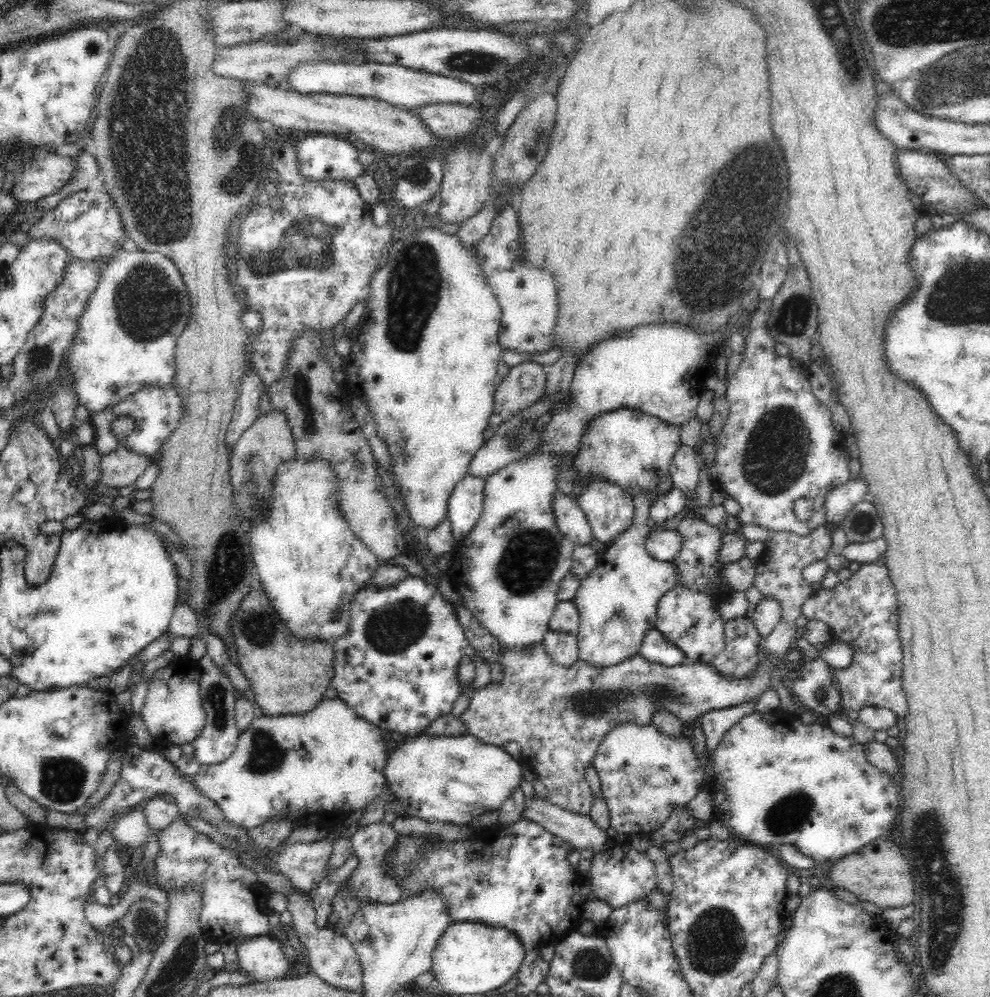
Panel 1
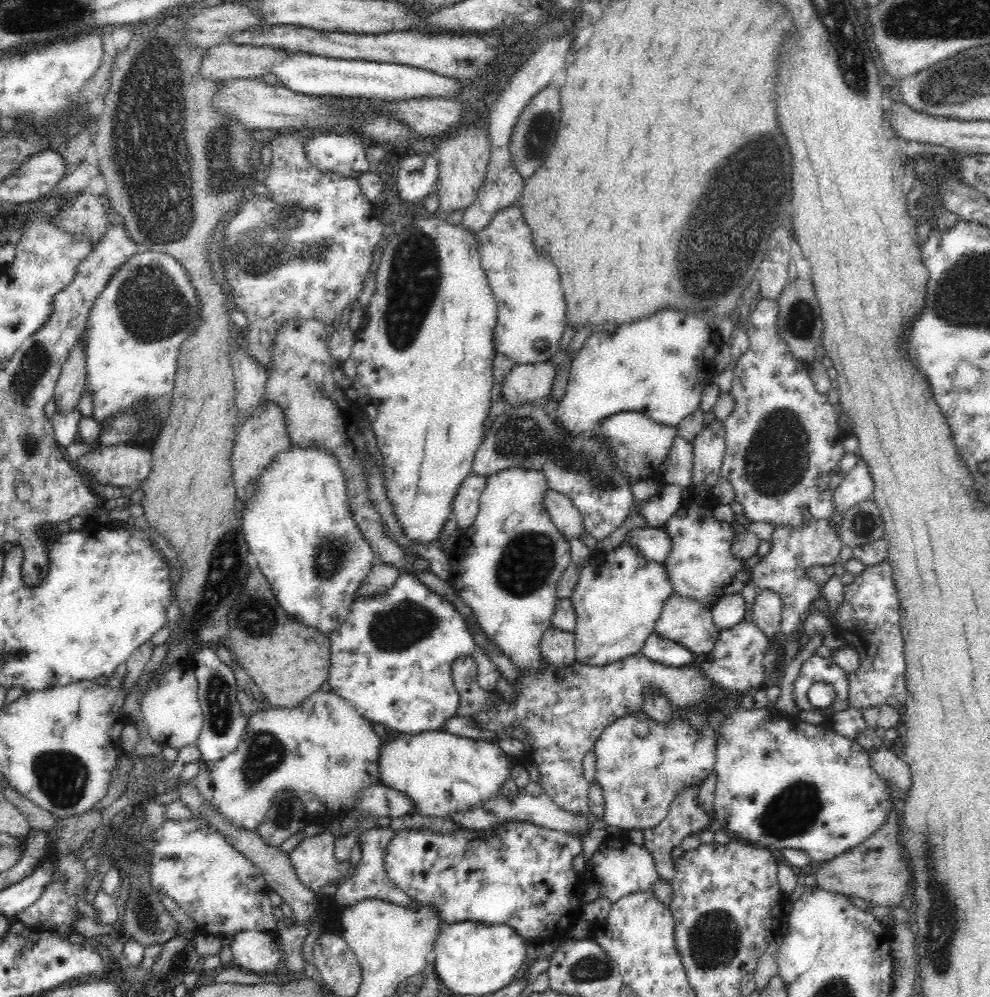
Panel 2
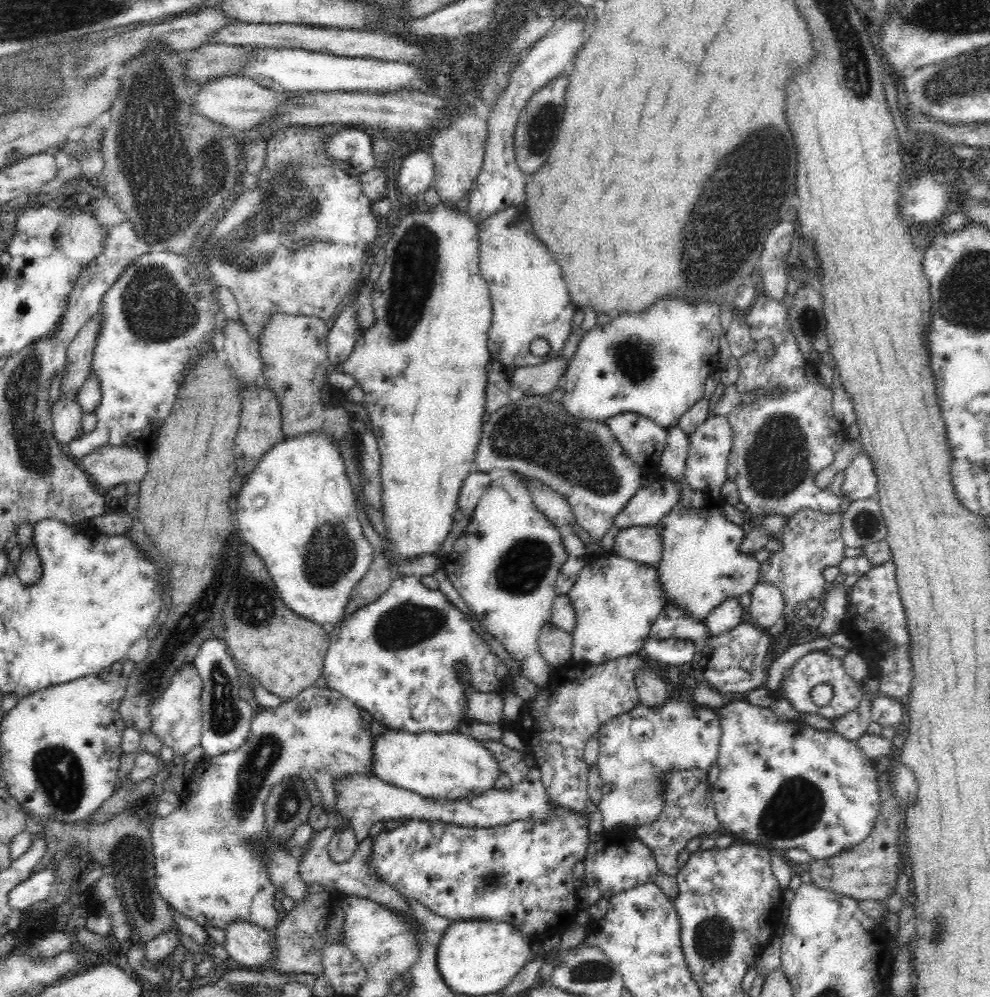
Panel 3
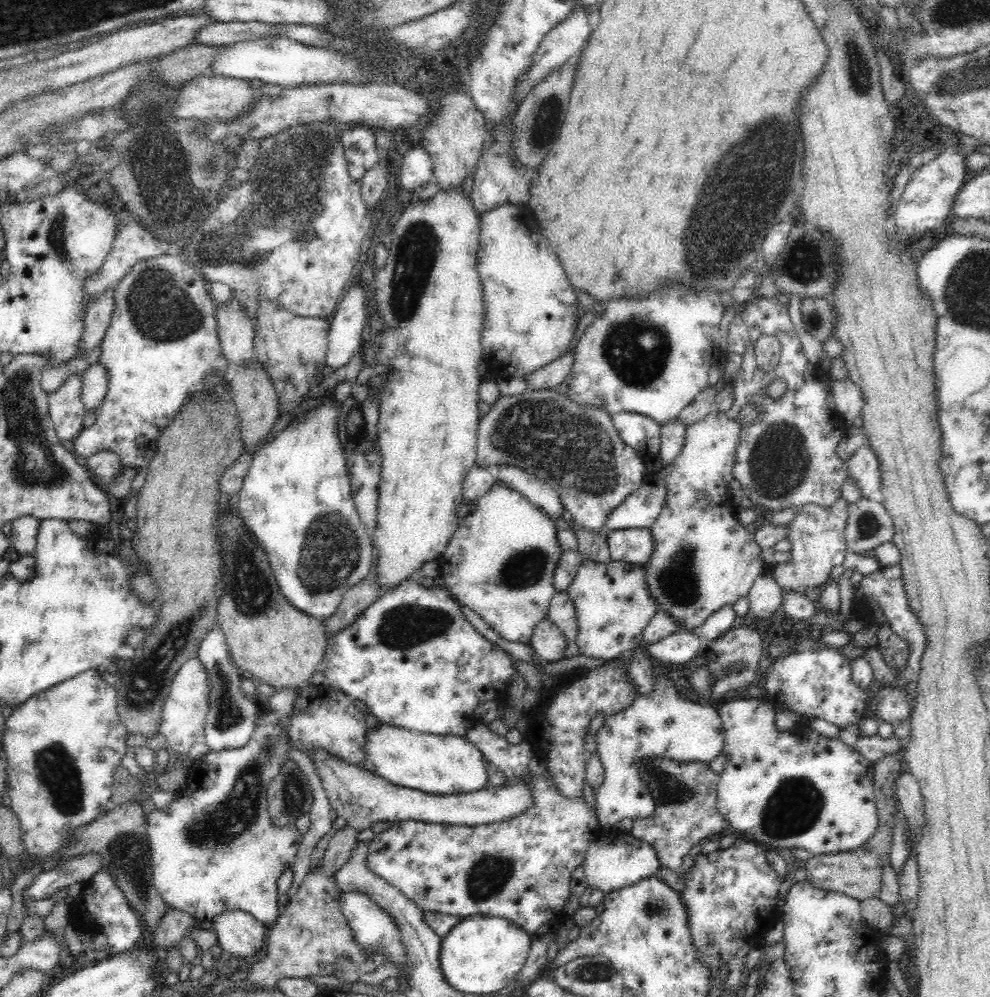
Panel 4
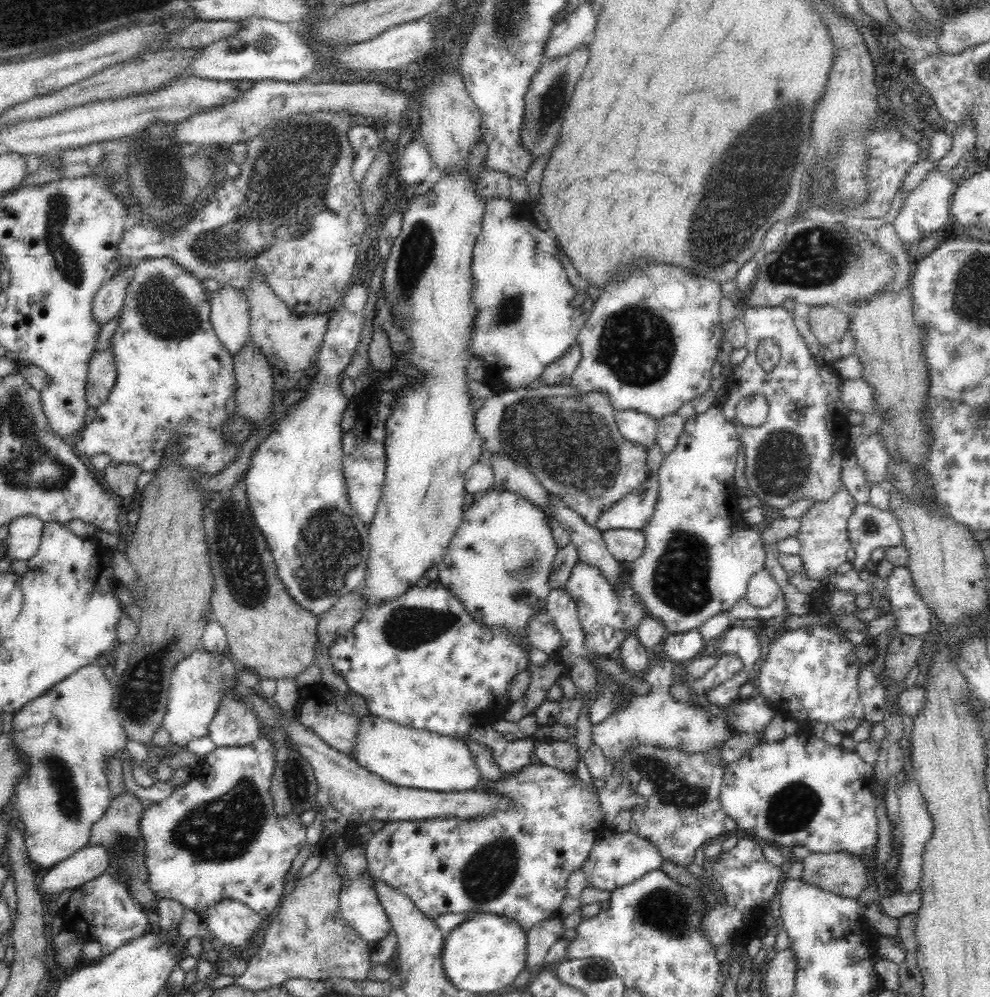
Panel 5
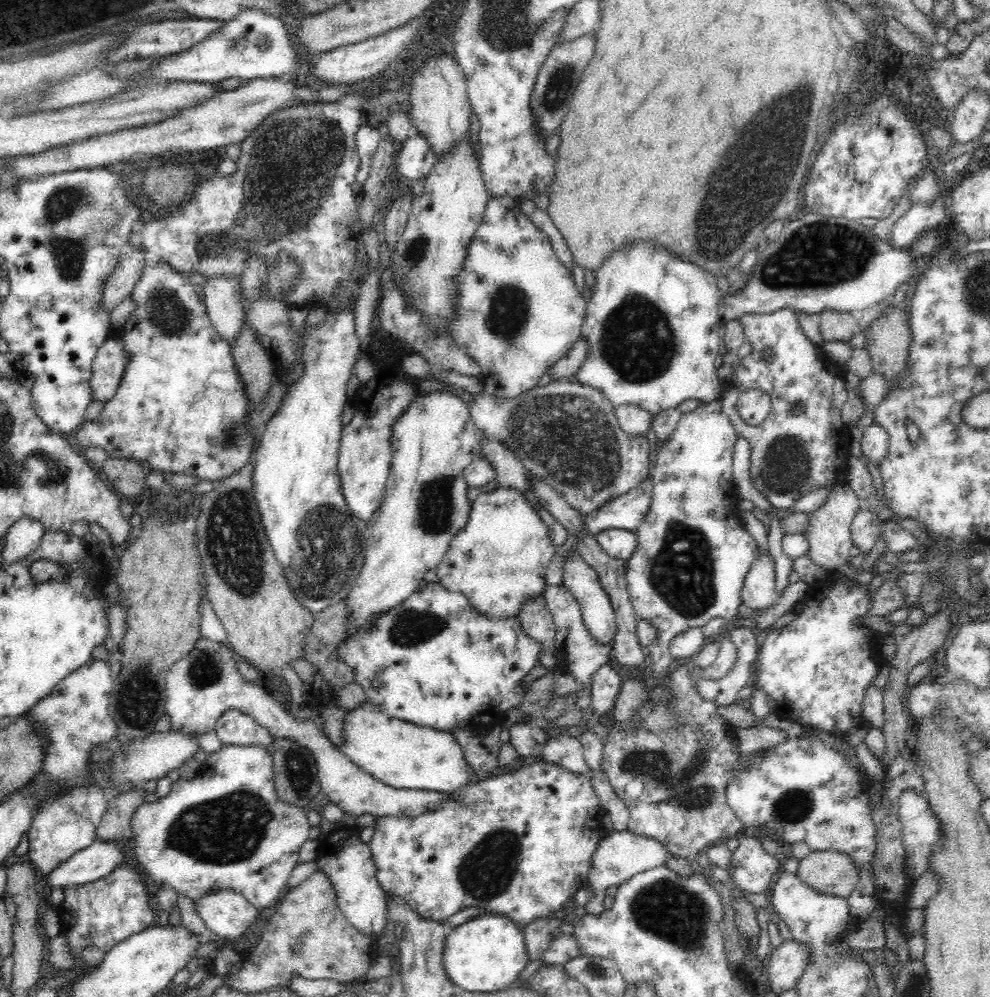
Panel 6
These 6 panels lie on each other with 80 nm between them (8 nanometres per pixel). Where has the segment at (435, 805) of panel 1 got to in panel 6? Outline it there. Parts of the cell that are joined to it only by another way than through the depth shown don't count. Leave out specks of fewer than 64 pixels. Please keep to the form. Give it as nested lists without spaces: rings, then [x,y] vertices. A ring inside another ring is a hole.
[[[369,702],[358,710],[348,711],[343,733],[345,743],[339,749],[368,775],[392,788],[448,794],[470,786],[478,779],[451,732],[389,718]]]

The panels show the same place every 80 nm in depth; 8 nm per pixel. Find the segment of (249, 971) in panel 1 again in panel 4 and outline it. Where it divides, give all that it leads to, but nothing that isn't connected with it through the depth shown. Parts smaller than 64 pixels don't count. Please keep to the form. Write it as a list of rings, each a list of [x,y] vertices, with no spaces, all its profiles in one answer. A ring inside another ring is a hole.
[[[239,910],[224,912],[214,920],[217,940],[224,952],[236,958],[252,958],[264,954],[266,928],[254,916]]]

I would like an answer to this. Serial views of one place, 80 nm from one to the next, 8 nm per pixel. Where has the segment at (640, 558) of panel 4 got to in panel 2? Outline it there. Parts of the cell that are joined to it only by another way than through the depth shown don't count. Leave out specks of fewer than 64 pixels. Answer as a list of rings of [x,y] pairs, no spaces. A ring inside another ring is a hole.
[[[661,527],[632,529],[626,537],[644,558],[658,563],[665,562],[672,548],[671,538]]]

